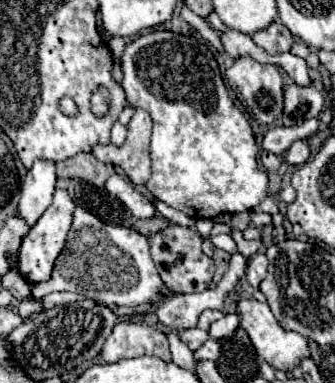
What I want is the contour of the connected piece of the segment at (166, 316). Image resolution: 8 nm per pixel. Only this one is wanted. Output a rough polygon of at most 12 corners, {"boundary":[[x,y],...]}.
{"boundary":[[247,256],[231,266],[215,290],[171,294],[155,306],[169,330],[195,328],[203,310],[223,308],[227,294],[245,274]]}

